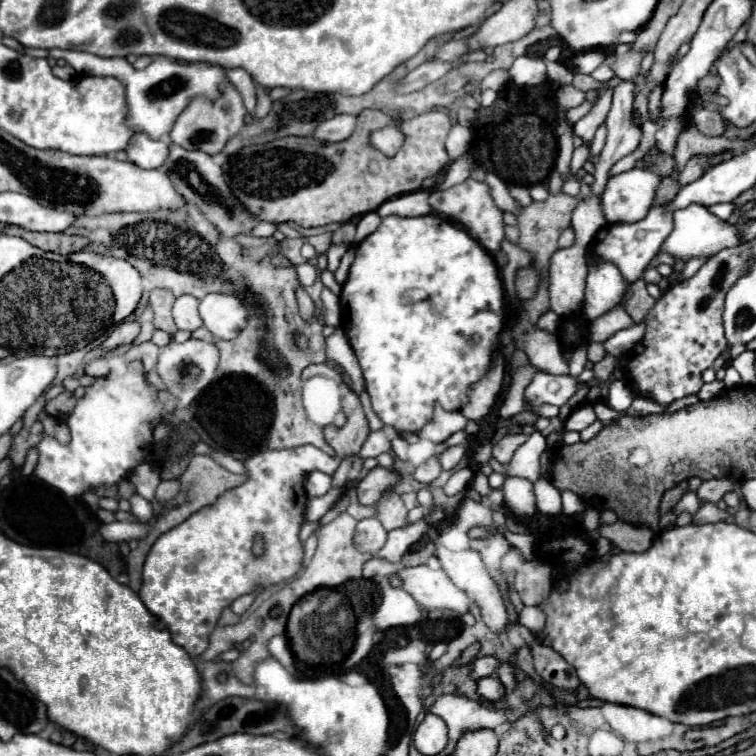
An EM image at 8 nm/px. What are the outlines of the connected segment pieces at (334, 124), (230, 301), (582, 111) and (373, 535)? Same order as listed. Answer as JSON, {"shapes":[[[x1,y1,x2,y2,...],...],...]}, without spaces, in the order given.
{"shapes":[[[339,114,331,120,321,122,315,132,313,138,325,142,325,144,333,144,333,142,341,142,345,138,351,136,351,130,355,130,355,116,351,114]],[[207,294,199,304,203,326,219,340,233,340,247,324,247,308,235,294]],[[583,102,581,106,571,108,566,114,566,121,571,125,575,124,580,118,589,112,589,108,591,108,593,104,595,104,595,102]],[[377,518,359,520,359,524,355,528,355,538,353,538,359,552,367,552,367,554,375,556,383,548,385,540,387,540,387,532]]]}

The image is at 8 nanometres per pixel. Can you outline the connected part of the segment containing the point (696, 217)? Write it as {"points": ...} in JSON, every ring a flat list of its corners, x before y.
{"points":[[691,204,683,210,673,212,673,230,667,236,667,240,661,246,661,252,667,252,675,260,689,262,691,258,711,258,719,254,723,248,733,248,741,244,741,230,747,226,747,220,739,220,737,224,729,224,727,220,721,220,713,212,709,212,703,204]]}

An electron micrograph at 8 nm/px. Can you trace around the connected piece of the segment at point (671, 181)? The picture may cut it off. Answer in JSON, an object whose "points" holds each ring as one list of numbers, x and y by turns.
{"points":[[661,176,661,184,657,186,657,194,655,194,655,200,653,200,653,206,665,206,669,204,677,192,679,192,679,182,677,178,673,176]]}

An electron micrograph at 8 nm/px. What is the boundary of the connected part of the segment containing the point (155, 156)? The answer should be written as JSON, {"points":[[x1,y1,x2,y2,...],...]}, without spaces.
{"points":[[135,134,125,148,125,154,129,156,129,162,139,168,159,168,167,162,167,146,169,144,163,140,151,140,147,134]]}

